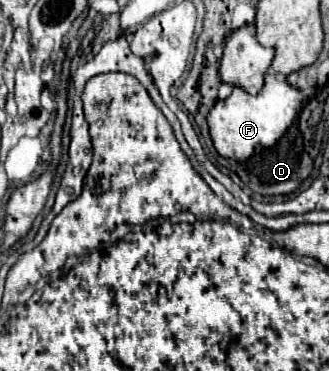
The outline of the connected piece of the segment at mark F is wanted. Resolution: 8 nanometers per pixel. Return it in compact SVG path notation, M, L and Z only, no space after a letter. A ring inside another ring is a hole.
M275 73L265 75L265 85L257 95L249 95L241 87L235 87L233 93L227 99L217 101L211 113L207 115L211 139L217 153L227 159L245 161L253 153L273 147L285 135L293 119L299 115L301 105L303 105L301 91L291 87L285 77Z

